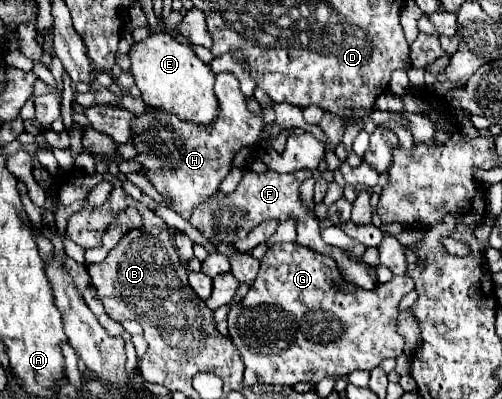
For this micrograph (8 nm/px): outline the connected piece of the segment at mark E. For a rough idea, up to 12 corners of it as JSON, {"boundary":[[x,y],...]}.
{"boundary":[[167,32],[133,44],[147,106],[211,124],[215,72]]}

